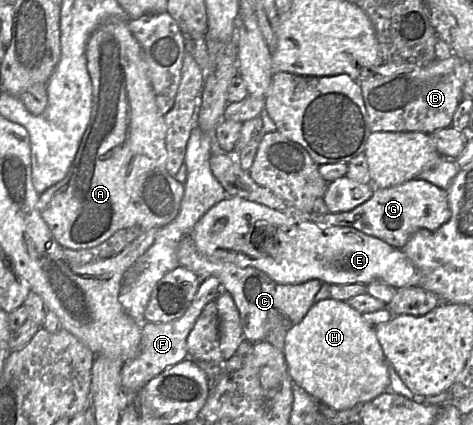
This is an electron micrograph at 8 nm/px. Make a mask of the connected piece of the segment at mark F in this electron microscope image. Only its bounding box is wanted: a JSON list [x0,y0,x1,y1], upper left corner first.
[121,276,223,393]

